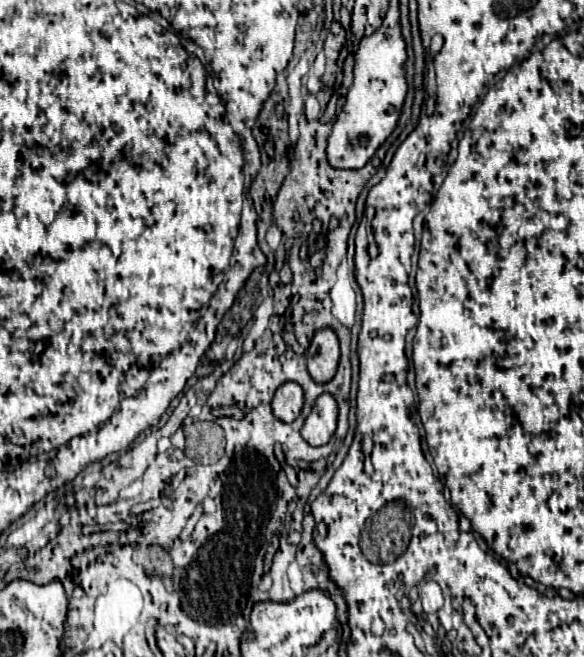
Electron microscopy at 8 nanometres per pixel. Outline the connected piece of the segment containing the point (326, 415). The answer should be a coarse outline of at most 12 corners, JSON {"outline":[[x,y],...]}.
{"outline":[[331,393],[319,395],[301,429],[315,447],[337,429],[339,407]]}

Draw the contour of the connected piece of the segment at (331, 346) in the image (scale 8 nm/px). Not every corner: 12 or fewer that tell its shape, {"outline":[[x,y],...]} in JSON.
{"outline":[[331,327],[317,331],[307,349],[309,375],[327,383],[339,363]]}

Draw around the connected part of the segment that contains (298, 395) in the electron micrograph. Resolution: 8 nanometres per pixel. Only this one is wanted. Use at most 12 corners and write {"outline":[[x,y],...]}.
{"outline":[[283,383],[271,407],[277,419],[293,423],[303,407],[303,389]]}

